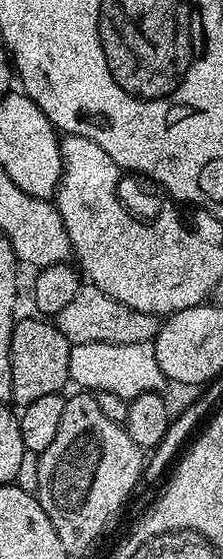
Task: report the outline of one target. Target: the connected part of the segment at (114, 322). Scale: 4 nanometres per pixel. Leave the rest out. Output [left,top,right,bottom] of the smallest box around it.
[55,283,159,347]

